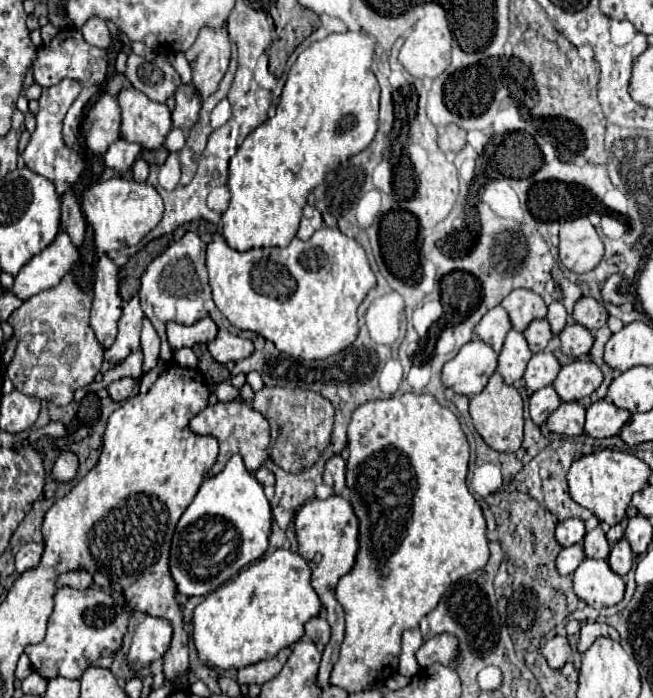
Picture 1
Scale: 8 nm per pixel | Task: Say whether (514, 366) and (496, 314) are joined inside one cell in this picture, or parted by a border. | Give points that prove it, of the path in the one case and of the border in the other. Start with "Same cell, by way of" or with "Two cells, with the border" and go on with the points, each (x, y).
Two cells, with the border (499, 353), (501, 352), (503, 345), (505, 344), (505, 339), (507, 338), (509, 331), (512, 331), (513, 329)

